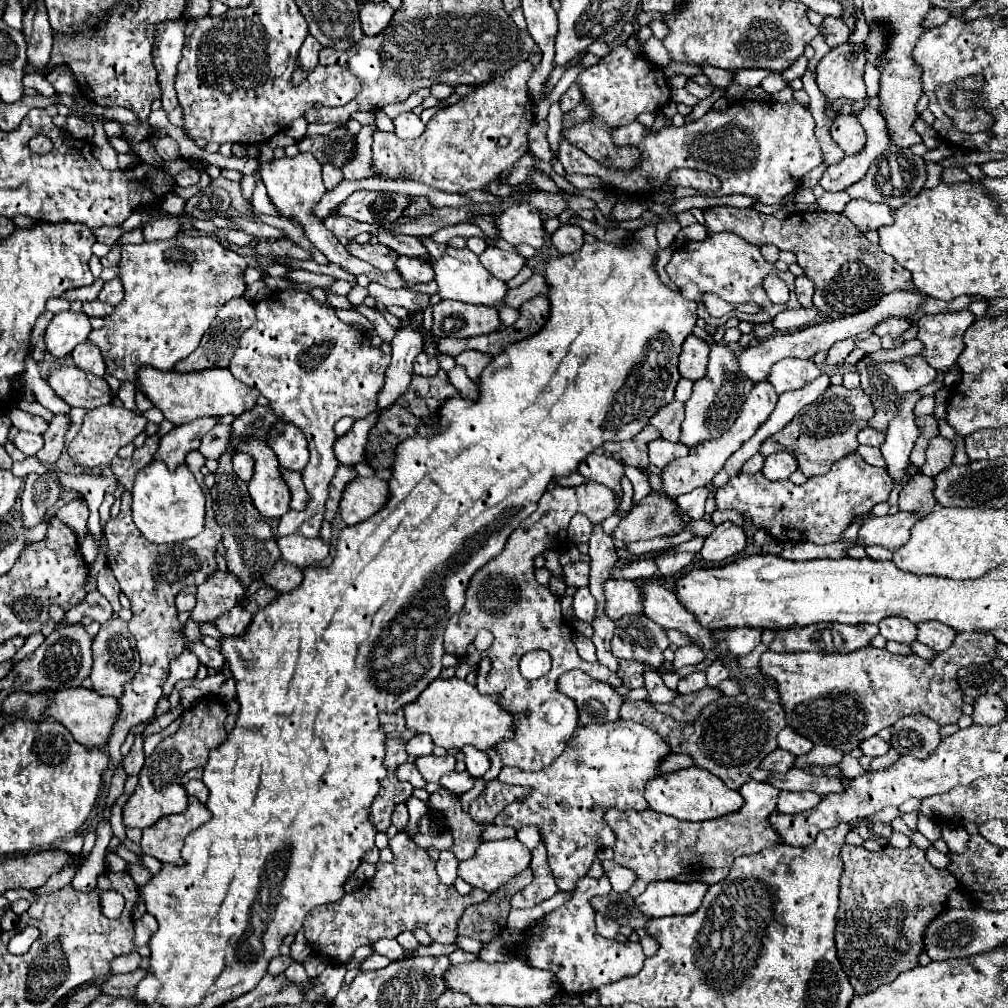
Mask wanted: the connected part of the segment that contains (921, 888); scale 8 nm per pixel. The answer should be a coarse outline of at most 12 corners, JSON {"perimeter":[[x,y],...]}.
{"perimeter":[[845,844],[835,930],[855,994],[917,966],[959,882],[917,846]]}

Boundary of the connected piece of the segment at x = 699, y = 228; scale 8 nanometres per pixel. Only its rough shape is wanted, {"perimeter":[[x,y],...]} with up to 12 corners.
{"perimeter":[[693,224],[681,228],[675,244],[683,246],[689,240],[705,240],[707,226]]}

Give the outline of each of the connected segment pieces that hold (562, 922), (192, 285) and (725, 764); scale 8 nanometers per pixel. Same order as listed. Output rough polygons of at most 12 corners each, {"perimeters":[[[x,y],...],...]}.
{"perimeters":[[[583,876],[525,932],[529,964],[553,970],[561,991],[583,994],[635,974],[639,942],[603,938],[591,898],[611,882]],[[213,236],[123,244],[107,374],[173,370],[247,260]],[[721,696],[691,726],[649,700],[619,716],[731,790],[777,750],[781,704]]]}

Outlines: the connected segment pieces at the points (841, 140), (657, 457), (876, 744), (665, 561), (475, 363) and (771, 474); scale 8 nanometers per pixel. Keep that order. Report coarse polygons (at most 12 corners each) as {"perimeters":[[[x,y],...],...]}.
{"perimeters":[[[853,112],[835,116],[831,136],[845,154],[857,154],[865,132]],[[657,438],[649,446],[651,464],[665,468],[689,448]],[[879,736],[867,738],[859,748],[877,758],[889,750]],[[661,554],[655,564],[661,574],[673,576],[691,564],[693,554]],[[477,350],[459,354],[459,366],[475,384],[493,358]],[[789,452],[765,458],[761,468],[767,480],[789,478],[797,460]]]}

